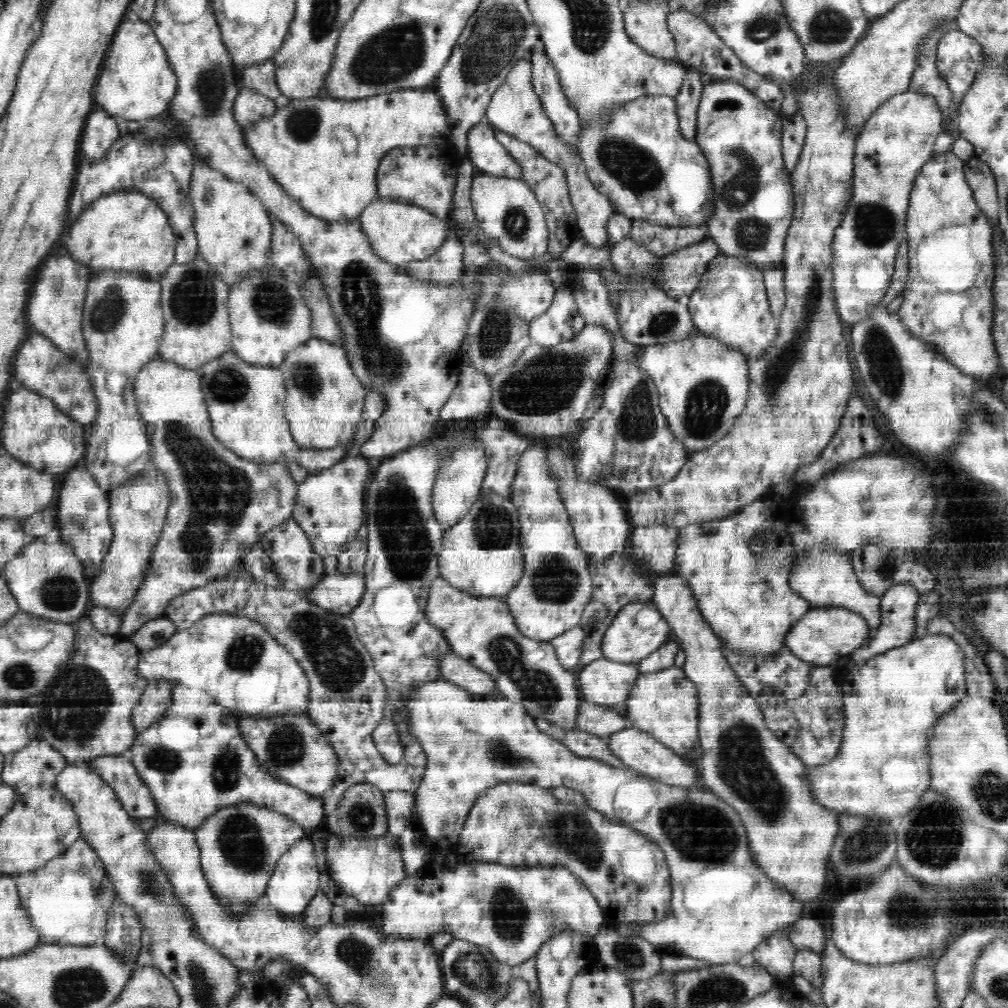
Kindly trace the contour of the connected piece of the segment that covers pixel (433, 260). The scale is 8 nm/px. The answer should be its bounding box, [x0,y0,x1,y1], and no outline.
[405,227,464,284]

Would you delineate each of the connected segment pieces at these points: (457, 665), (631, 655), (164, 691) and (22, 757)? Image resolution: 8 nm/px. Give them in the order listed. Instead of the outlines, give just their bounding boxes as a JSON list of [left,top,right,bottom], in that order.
[[437,651,496,696],[603,602,673,663],[132,679,173,733],[1,738,68,795]]

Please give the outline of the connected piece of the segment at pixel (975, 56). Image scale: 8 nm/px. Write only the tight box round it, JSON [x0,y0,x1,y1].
[935,28,983,108]

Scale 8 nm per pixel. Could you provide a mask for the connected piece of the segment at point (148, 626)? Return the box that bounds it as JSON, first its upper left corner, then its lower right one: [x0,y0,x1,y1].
[128,616,176,651]

